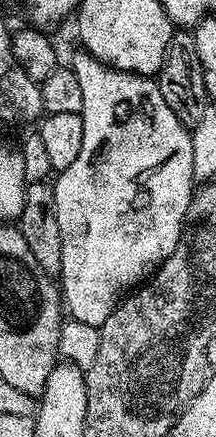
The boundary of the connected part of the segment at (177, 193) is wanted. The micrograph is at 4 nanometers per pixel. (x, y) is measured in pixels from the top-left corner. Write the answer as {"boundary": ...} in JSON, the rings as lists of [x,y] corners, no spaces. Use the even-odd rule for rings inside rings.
{"boundary":[[[78,52],[78,55],[68,62],[68,66],[80,82],[81,99],[83,100],[81,116],[84,120],[84,144],[80,148],[80,156],[76,156],[76,161],[69,168],[60,171],[53,179],[56,192],[56,224],[60,224],[60,236],[64,244],[60,293],[69,317],[84,320],[84,324],[92,324],[101,328],[104,320],[108,320],[108,316],[117,308],[119,300],[125,298],[139,284],[145,283],[154,271],[168,260],[168,256],[172,256],[172,252],[176,252],[176,244],[182,235],[186,213],[196,189],[196,179],[192,168],[194,149],[192,148],[191,131],[180,120],[176,120],[172,108],[168,108],[164,96],[160,96],[160,88],[153,77],[113,70],[111,66],[104,65],[103,62],[85,52]]]}

